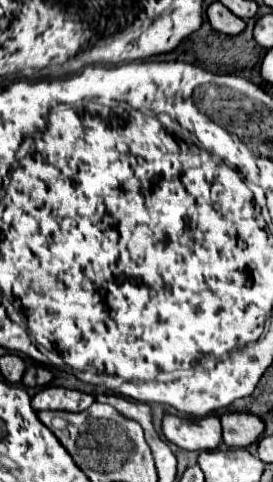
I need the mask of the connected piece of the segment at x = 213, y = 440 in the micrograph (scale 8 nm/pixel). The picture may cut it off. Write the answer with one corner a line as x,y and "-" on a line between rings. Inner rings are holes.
166,414
162,422
164,436
184,450
214,450
222,444
222,424
218,416
180,418

